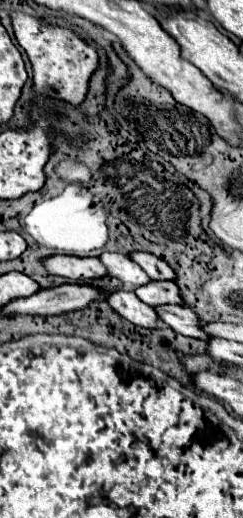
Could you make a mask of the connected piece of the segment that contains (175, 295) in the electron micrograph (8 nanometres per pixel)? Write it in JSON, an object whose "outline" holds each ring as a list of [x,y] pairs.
{"outline":[[[151,281],[149,285],[137,287],[135,293],[149,307],[159,307],[159,305],[185,305],[183,299],[181,299],[179,287],[175,283],[171,283],[171,281]]]}

